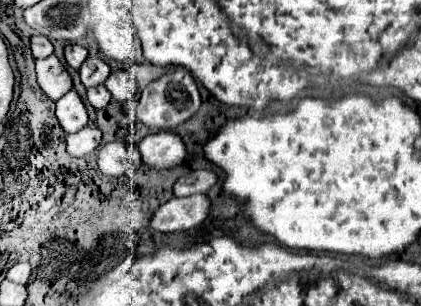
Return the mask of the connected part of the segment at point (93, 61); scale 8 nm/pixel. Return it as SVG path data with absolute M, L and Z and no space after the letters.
M86 58L86 62L80 68L80 80L86 88L104 84L110 76L110 66L100 58Z

